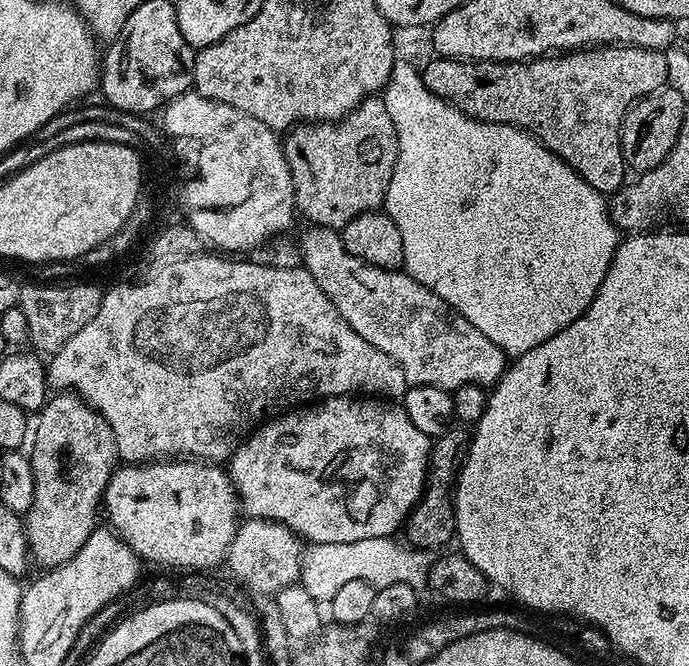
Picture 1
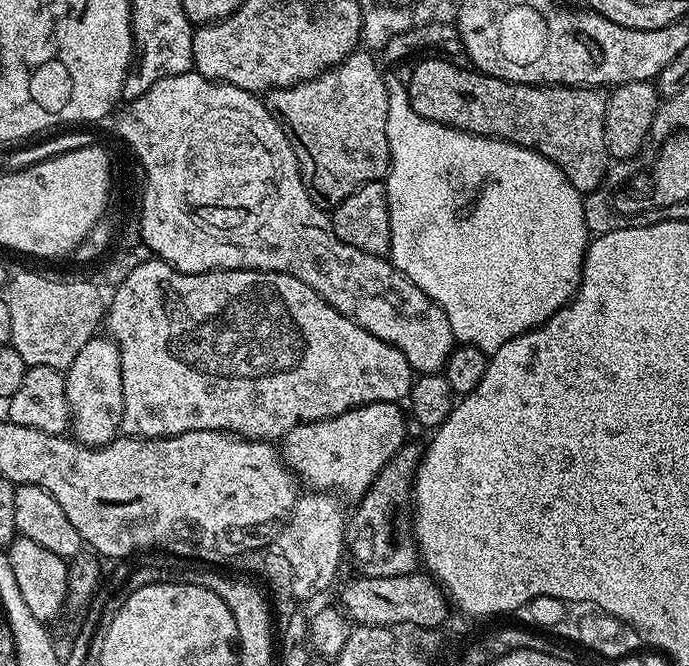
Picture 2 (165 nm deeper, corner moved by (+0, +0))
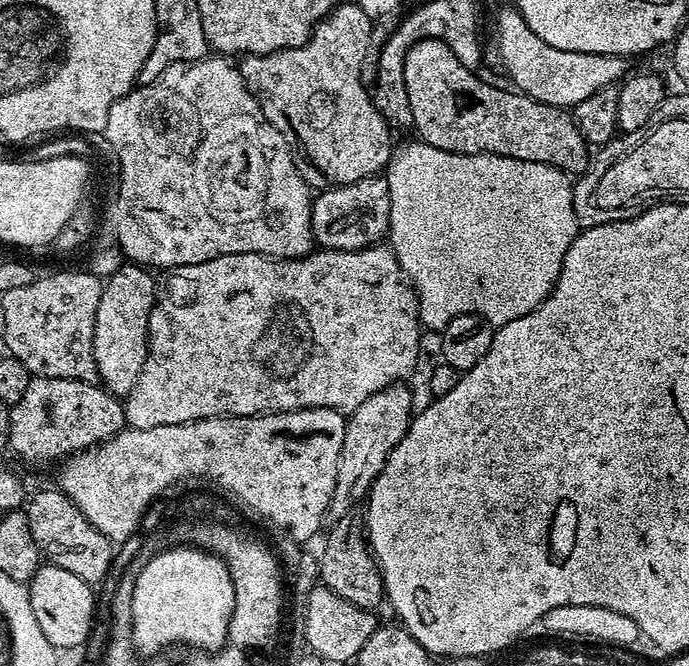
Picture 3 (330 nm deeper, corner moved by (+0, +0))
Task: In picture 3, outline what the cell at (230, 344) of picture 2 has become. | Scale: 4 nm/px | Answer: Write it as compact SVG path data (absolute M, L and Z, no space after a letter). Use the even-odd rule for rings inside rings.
M383 243L372 244L369 248L362 248L358 252L334 250L333 248L313 250L307 256L301 256L298 260L274 260L271 256L254 254L253 252L222 254L218 258L210 258L201 264L187 264L181 268L173 268L165 276L168 277L162 280L162 287L159 289L156 305L152 307L152 313L148 319L148 357L142 366L142 374L138 374L138 382L134 382L134 390L130 390L130 394L123 401L124 419L127 427L130 428L174 426L175 424L185 424L186 422L205 420L206 418L214 418L215 416L265 416L268 412L293 412L294 410L302 410L303 408L332 408L336 412L350 414L355 408L362 406L362 402L366 402L366 398L370 398L370 394L378 394L378 390L390 388L392 385L399 384L405 378L408 378L404 376L410 375L415 370L416 363L420 360L420 332L422 333L422 325L419 317L420 303L416 301L416 292L412 289L412 285L408 283L404 273L400 271L398 258L392 252L391 247L385 246Z

